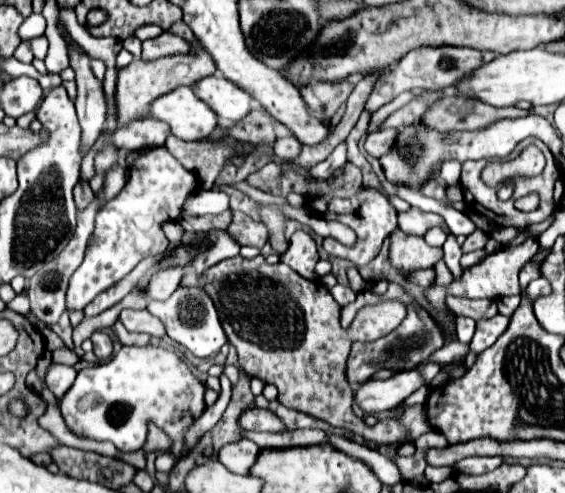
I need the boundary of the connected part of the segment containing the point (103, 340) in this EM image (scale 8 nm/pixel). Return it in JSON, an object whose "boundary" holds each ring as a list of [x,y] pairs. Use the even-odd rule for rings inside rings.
{"boundary":[[[95,332],[91,336],[91,340],[93,340],[93,352],[95,352],[97,358],[105,360],[105,358],[109,358],[113,354],[113,342],[111,342],[111,338],[107,334]]]}

